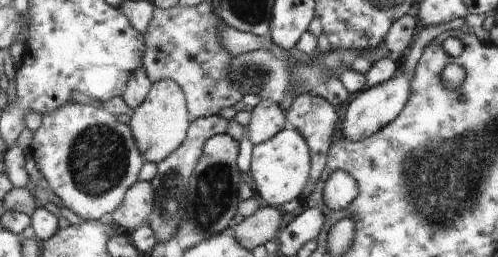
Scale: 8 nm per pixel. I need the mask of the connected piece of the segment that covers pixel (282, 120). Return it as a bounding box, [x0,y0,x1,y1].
[246,99,286,145]

